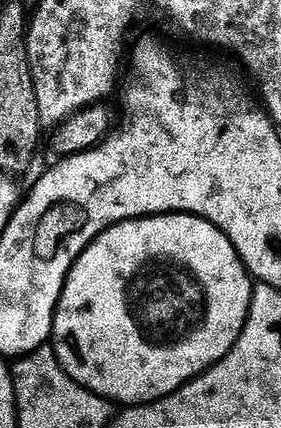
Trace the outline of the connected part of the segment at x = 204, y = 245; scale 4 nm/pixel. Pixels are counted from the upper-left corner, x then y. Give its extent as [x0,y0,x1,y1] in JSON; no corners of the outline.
[50,214,254,408]

